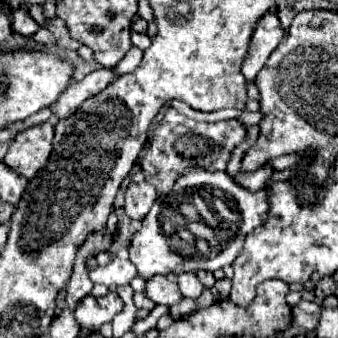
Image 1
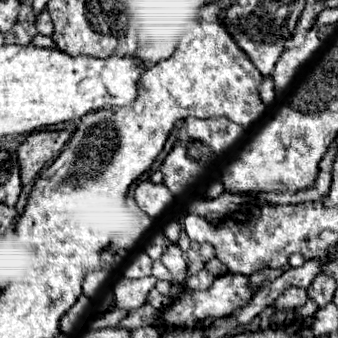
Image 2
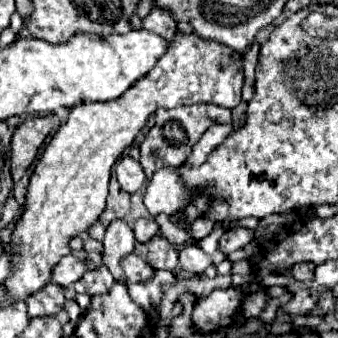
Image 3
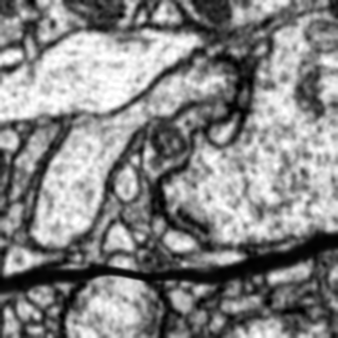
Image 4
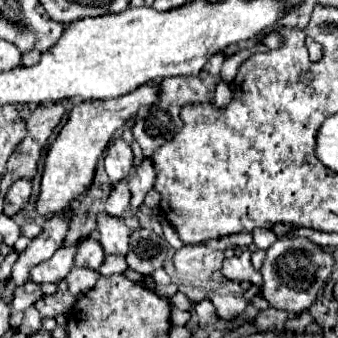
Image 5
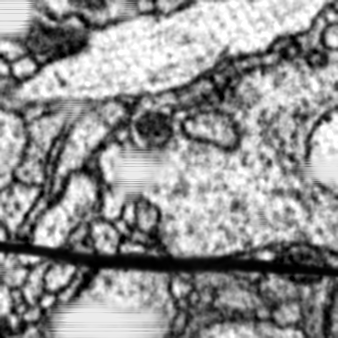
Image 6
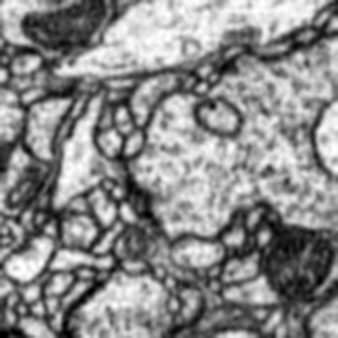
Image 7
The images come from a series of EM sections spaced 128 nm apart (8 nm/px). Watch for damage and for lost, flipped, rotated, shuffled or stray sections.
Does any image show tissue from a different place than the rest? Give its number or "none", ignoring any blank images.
none

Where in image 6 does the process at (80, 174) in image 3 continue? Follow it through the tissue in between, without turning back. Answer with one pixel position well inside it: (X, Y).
(92, 127)

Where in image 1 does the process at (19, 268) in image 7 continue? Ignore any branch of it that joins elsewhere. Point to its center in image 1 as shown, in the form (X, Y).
(118, 273)

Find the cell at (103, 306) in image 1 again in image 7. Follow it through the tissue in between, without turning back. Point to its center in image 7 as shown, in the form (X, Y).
(81, 231)

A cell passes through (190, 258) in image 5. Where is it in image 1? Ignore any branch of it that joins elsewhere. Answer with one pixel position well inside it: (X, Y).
(190, 286)

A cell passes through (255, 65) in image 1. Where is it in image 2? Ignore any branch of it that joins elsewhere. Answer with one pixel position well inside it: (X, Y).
(269, 0)

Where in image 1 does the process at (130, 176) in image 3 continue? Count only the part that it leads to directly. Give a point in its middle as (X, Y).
(139, 198)

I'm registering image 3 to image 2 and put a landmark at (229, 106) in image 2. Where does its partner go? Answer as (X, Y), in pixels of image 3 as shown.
(214, 95)

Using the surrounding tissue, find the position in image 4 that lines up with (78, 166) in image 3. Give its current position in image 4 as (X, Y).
(80, 180)

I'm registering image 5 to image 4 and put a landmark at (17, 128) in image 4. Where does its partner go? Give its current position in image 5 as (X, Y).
(15, 114)

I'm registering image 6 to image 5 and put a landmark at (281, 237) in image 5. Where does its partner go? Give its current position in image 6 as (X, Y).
(280, 252)

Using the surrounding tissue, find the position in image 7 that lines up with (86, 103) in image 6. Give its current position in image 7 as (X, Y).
(87, 93)

